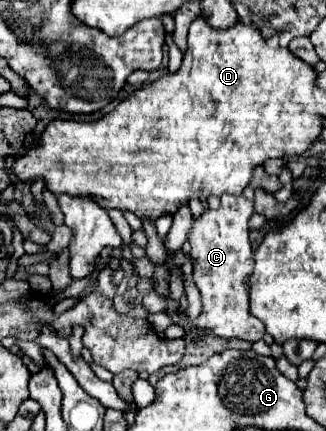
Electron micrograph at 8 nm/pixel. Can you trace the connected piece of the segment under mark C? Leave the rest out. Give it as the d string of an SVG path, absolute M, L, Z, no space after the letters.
M223 195L221 207L217 211L207 209L191 227L189 231L189 243L191 243L191 255L193 255L193 279L201 291L203 299L203 311L195 321L195 327L211 331L213 335L225 337L225 339L245 339L245 341L259 341L265 335L265 325L259 319L253 319L249 315L249 287L247 287L247 275L253 271L253 249L249 241L249 217L253 215L253 203L247 201L243 195Z

